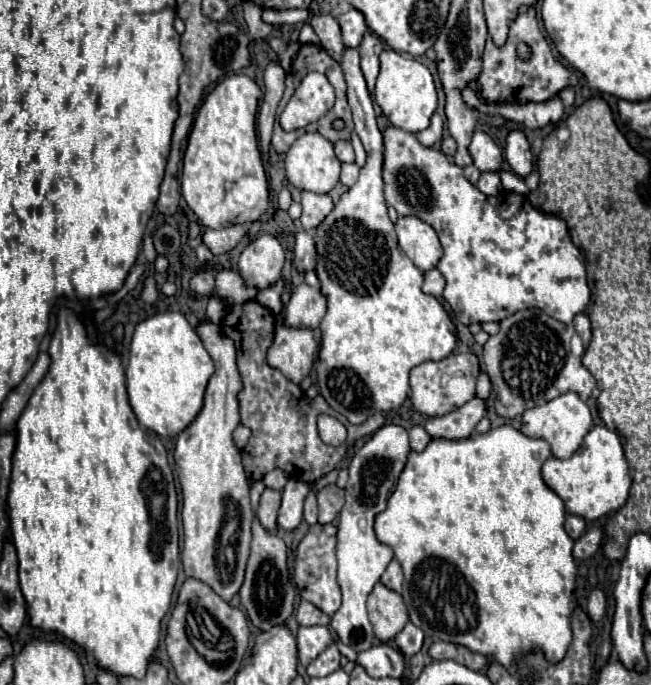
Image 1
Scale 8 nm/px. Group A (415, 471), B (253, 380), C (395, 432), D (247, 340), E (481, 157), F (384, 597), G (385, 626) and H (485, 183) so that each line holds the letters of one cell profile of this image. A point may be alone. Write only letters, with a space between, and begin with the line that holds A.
A
B D
C
E
F G
H

